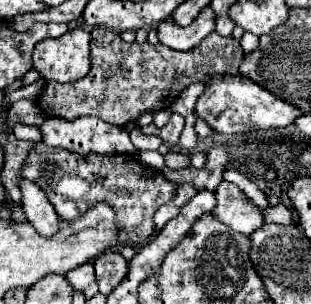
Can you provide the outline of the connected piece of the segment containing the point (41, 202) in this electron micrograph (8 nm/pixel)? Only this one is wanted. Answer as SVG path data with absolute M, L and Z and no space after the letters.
M28 180L20 182L22 192L22 210L26 214L26 220L38 230L40 236L50 236L58 230L58 214L48 202L46 194Z

